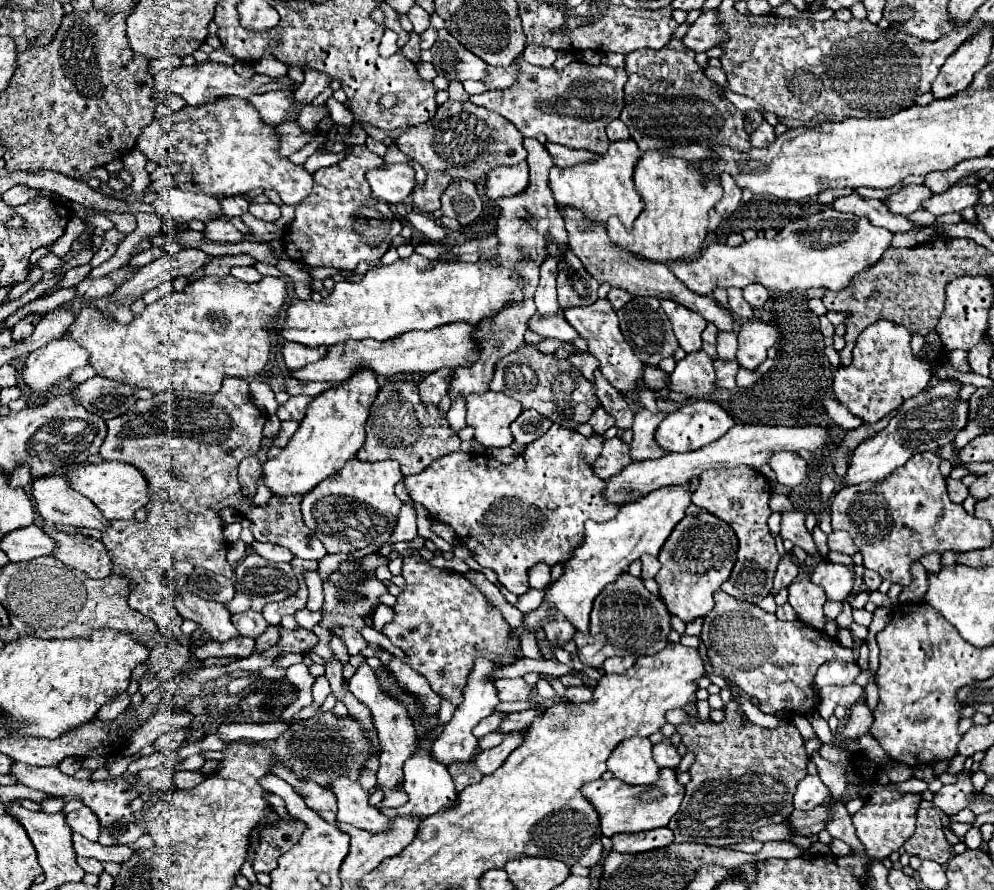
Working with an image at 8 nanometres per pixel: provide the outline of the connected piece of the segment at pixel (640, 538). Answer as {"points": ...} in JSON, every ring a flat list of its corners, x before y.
{"points":[[688,484,664,486,650,492,646,498,622,504,618,508,616,518,604,524,588,520,584,544,578,546,578,550,574,550,572,558,566,562,564,574,546,590,542,606,524,616,524,628,538,632,542,628,542,622,548,618,550,608,558,608,576,630,588,632,588,618,594,598,604,590,606,584,614,582,622,574,622,570,628,568,634,560,638,560,644,552,658,556,658,550,666,542,666,538,682,520,684,510,692,504,690,498,692,490]]}

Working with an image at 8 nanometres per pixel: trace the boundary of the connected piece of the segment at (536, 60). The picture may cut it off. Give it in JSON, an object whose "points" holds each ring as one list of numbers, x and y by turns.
{"points":[[528,44,526,50,522,52,522,58,526,58,526,62,530,62,534,66,552,66,556,60,556,52,552,48]]}

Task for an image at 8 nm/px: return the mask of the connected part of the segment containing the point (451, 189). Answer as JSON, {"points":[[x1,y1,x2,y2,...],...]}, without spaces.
{"points":[[454,180,442,194,442,214,448,218,456,218,464,226,478,220,484,206,476,186,468,180]]}

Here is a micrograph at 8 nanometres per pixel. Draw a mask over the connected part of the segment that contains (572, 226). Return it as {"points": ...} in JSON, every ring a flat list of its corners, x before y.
{"points":[[570,206,566,210,562,210,562,216,564,216,564,222,566,222,566,230,568,230,568,246,570,246,570,250,582,260,584,268,600,284,608,282,614,288,622,288,626,292,632,292,634,296,668,298,668,300,680,302,682,306,690,308,692,312,698,312,708,322,716,324,720,330,732,330,734,328,734,320,732,320,732,316,730,316,730,312,726,308,722,308,714,298,698,298,698,294,690,294,690,290,686,290,686,286,682,286,682,282,678,282,678,278,674,278,674,274,670,274,670,268,666,264,648,262,646,258,642,258,638,254,630,254,630,250,614,246,610,236,608,236,606,224,588,226,584,212,578,210,578,208,570,208]]}

